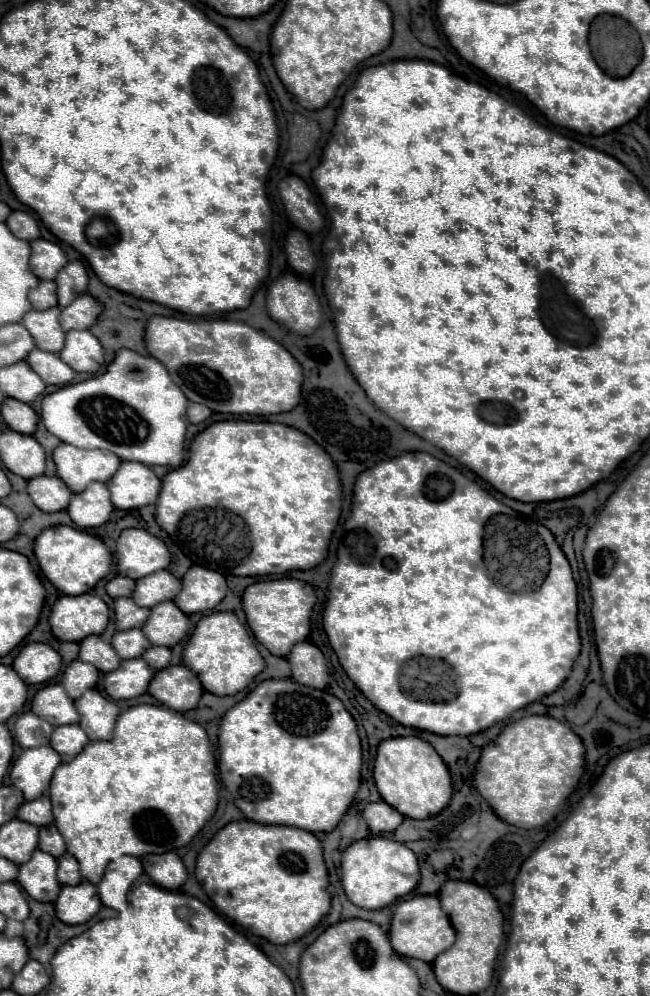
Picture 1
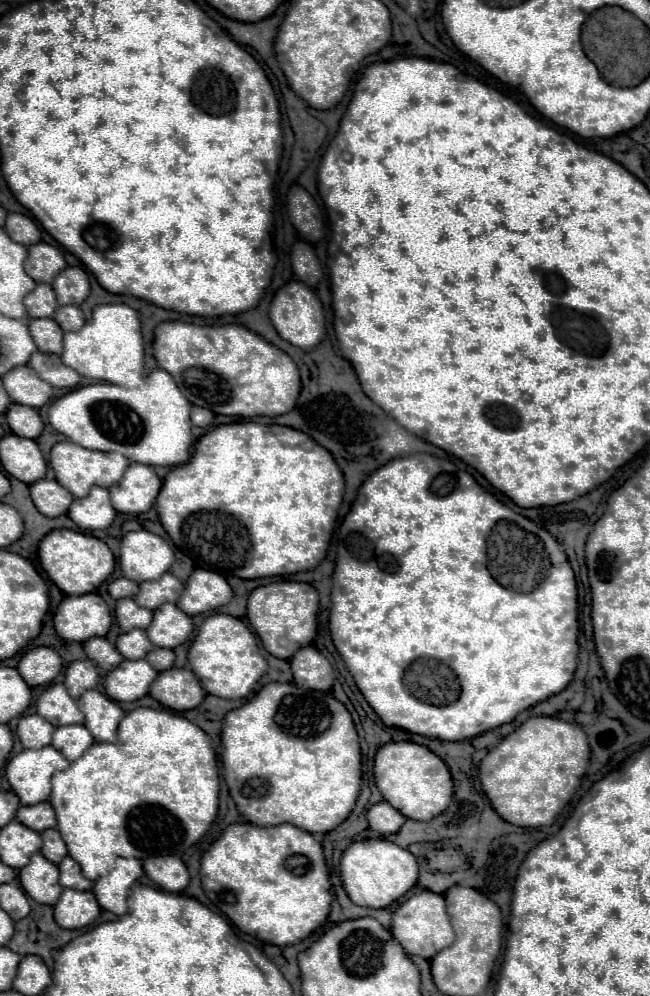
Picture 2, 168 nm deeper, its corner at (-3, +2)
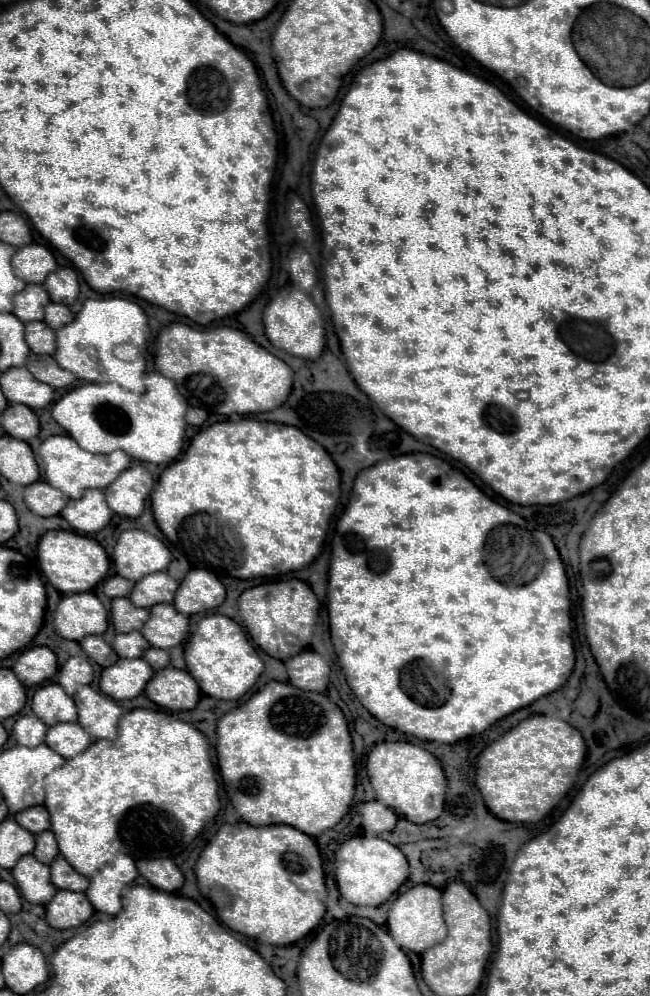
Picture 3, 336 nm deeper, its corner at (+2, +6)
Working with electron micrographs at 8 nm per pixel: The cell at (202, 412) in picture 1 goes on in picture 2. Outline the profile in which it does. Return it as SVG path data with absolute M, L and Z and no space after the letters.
M192 406L190 418L192 418L194 426L210 426L214 420L214 412L208 408L202 408L202 406Z

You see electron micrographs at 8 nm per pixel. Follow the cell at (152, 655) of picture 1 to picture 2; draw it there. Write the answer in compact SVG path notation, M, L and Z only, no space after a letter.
M154 648L146 656L146 660L152 664L152 668L156 668L158 672L164 672L174 666L174 652L170 648Z

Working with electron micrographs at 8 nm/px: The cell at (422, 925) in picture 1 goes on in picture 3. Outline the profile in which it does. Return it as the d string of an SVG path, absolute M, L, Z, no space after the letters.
M417 884L409 888L391 904L387 914L387 930L391 938L397 942L397 946L411 952L423 952L443 942L447 936L447 926L441 910L441 890L429 884Z

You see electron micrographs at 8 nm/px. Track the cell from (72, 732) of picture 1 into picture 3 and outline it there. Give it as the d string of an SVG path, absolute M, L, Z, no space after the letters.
M55 724L47 730L45 744L63 758L73 758L91 746L93 738L79 724Z

